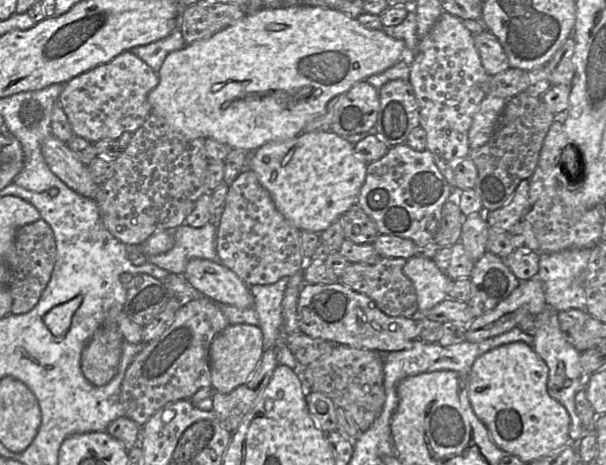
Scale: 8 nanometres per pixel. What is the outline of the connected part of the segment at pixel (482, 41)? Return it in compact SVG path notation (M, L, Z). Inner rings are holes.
M485 29L474 35L474 44L488 75L493 76L510 68L503 47L489 30Z

